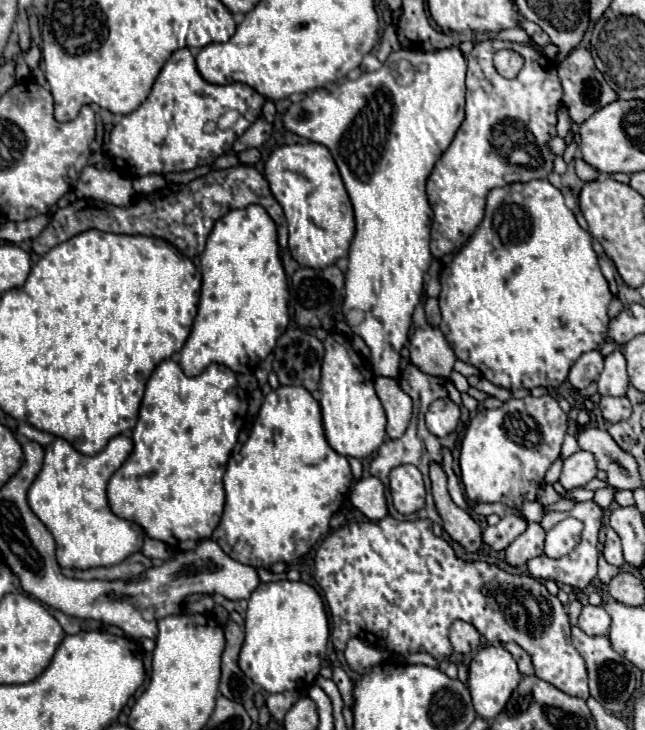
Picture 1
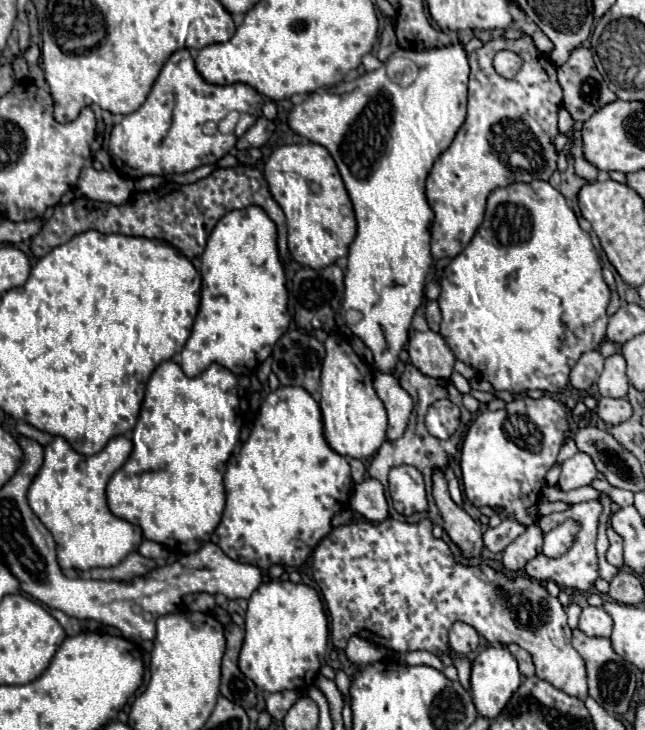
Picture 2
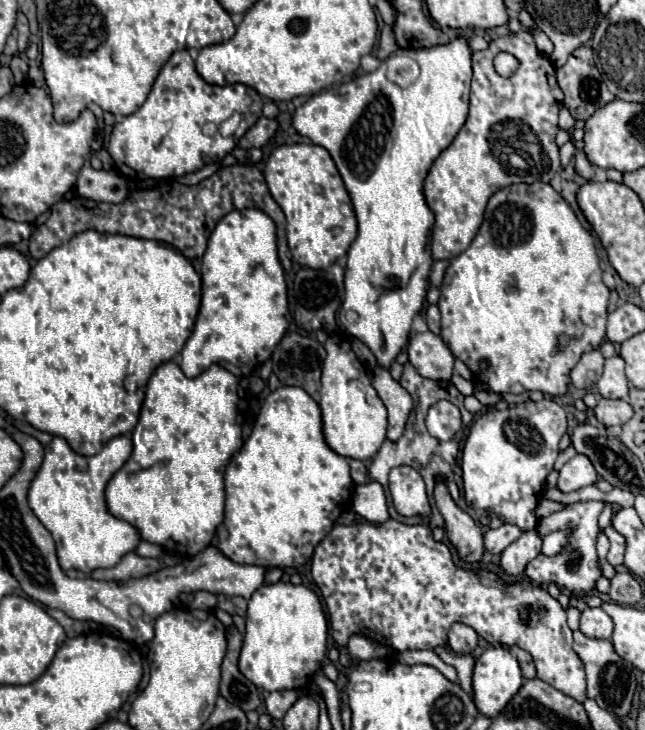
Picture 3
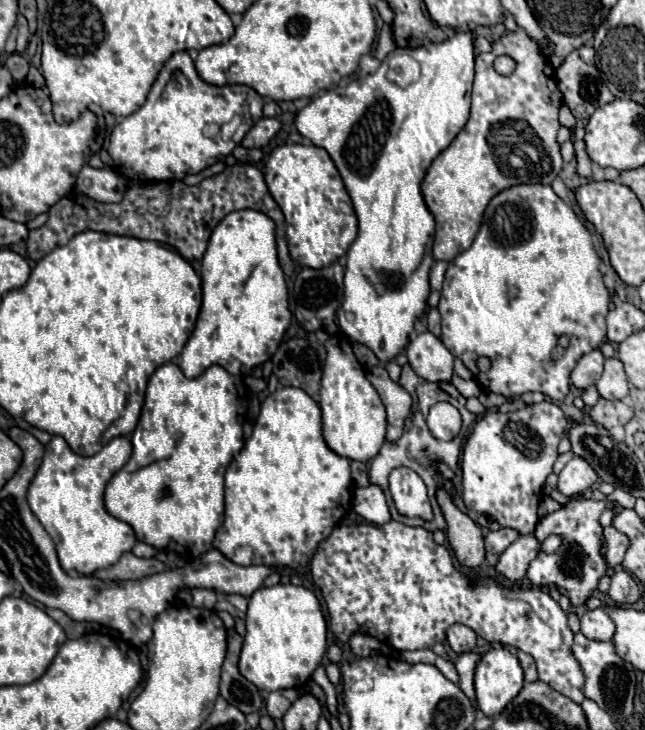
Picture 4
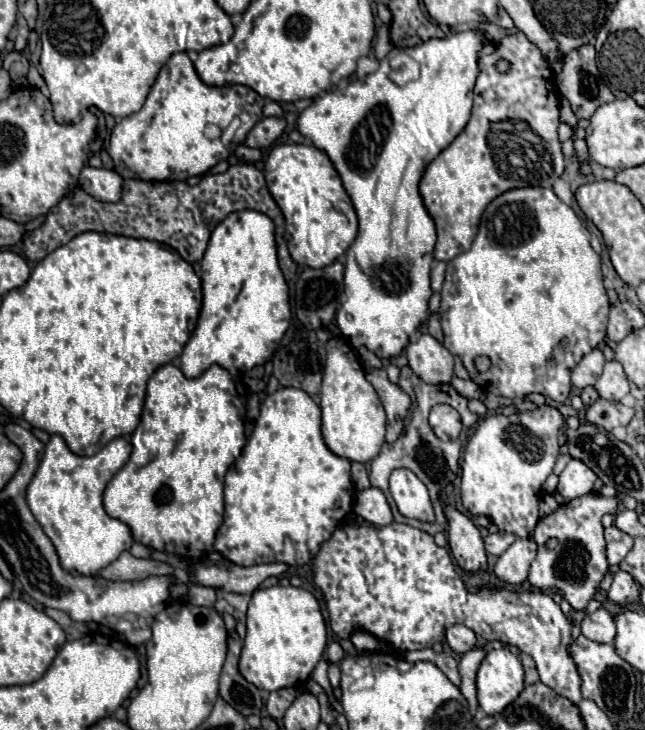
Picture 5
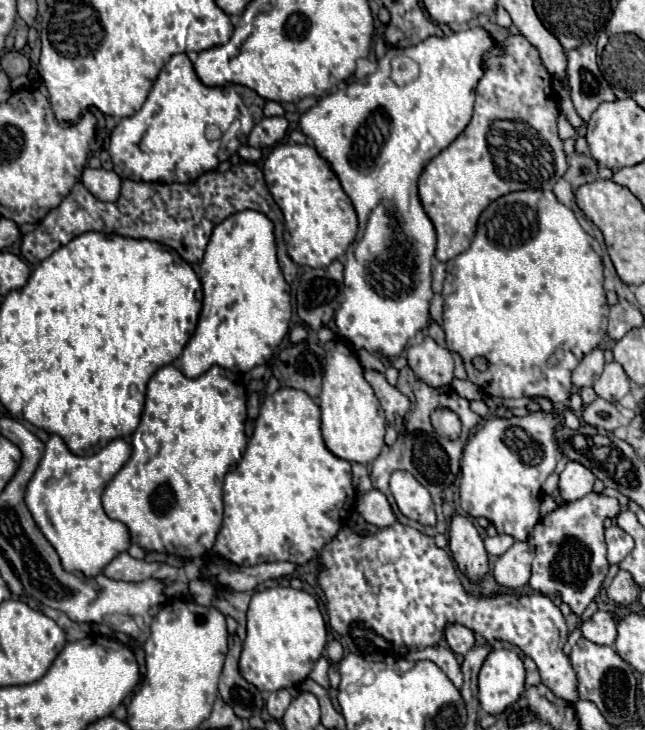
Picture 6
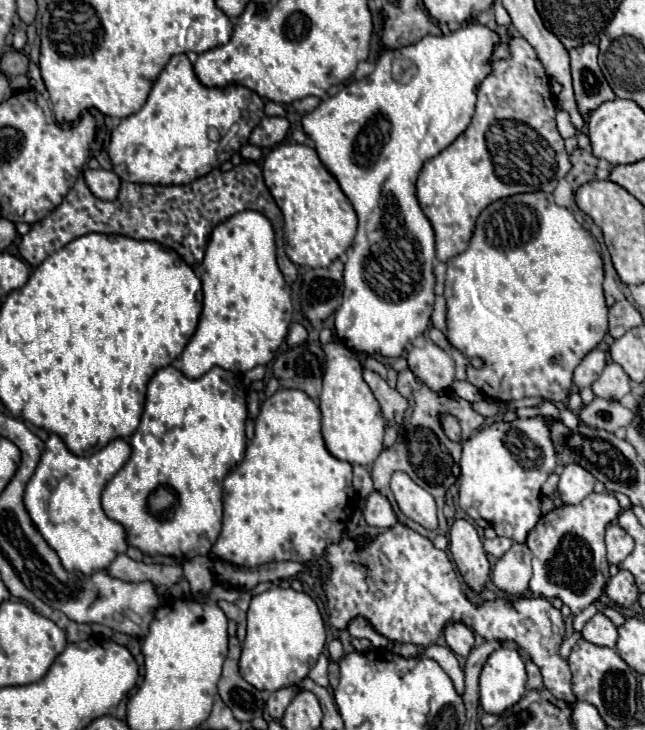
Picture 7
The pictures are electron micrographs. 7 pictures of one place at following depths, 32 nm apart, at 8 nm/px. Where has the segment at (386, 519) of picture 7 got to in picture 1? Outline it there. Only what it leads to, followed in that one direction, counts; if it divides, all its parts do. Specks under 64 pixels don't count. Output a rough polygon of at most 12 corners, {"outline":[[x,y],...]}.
{"outline":[[360,478],[350,500],[370,520],[388,514],[384,486]]}

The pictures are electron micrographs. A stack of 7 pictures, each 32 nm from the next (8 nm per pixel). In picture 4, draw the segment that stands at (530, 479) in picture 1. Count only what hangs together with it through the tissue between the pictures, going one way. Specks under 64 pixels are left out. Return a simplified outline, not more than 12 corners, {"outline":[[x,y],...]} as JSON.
{"outline":[[486,412],[462,452],[464,504],[530,534],[568,418]]}

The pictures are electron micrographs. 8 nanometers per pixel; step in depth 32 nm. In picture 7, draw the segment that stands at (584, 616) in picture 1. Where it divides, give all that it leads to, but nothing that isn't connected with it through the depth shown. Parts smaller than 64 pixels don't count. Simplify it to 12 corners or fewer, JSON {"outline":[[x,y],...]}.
{"outline":[[604,612],[584,624],[582,636],[596,646],[614,648],[618,630]]}

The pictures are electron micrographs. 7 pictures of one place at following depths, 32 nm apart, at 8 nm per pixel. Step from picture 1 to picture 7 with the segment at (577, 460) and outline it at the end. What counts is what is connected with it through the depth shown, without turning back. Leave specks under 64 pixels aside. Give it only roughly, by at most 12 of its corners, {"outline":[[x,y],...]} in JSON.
{"outline":[[568,464],[558,492],[564,504],[582,502],[594,488],[594,476]]}

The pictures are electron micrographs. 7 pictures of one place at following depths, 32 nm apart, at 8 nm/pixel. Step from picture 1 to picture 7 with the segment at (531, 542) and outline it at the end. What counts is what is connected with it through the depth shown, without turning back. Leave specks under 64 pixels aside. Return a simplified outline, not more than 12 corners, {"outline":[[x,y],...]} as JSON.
{"outline":[[514,544],[494,566],[494,584],[522,596],[532,552]]}

